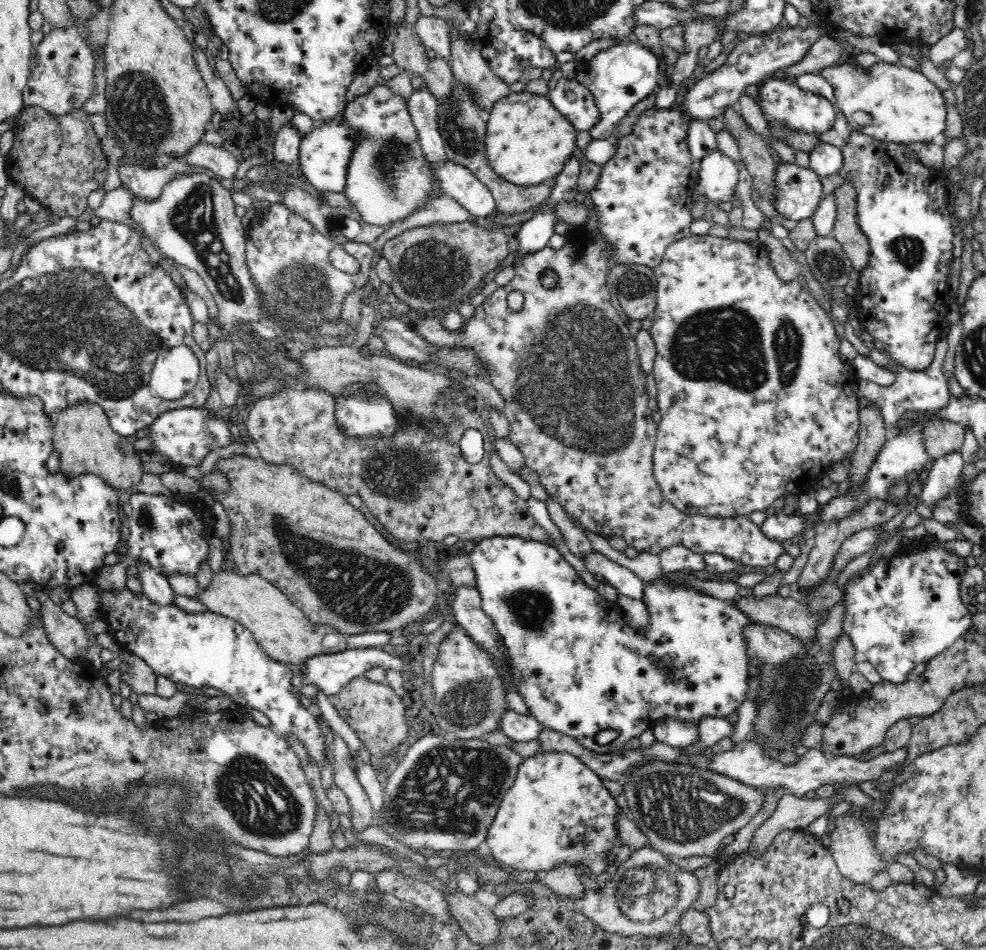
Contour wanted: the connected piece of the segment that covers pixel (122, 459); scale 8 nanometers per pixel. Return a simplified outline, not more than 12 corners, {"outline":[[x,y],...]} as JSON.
{"outline":[[86,399],[56,415],[66,477],[90,472],[122,490],[146,462]]}

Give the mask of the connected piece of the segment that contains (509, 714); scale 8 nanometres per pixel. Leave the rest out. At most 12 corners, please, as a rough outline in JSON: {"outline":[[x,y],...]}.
{"outline":[[509,708],[498,729],[515,742],[536,740],[544,730],[534,717]]}

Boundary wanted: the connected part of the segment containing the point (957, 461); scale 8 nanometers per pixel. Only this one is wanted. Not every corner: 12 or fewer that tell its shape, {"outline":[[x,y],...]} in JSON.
{"outline":[[960,450],[934,460],[921,500],[932,506],[958,482]]}

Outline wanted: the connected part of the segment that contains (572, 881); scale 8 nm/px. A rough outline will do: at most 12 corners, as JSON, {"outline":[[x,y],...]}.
{"outline":[[573,864],[536,871],[562,898],[585,892]]}

